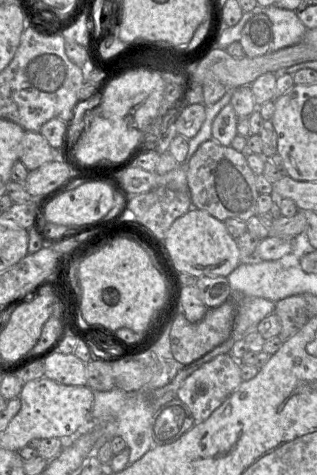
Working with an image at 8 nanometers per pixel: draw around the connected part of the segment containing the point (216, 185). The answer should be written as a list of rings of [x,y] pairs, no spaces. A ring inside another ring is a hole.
[[[209,139],[198,146],[189,160],[179,165],[184,166],[186,171],[193,208],[204,210],[223,222],[228,218],[236,218],[246,222],[250,217],[259,215],[257,198],[260,193],[256,189],[256,174],[249,167],[246,154],[235,150],[231,146],[221,145],[214,139]]]

